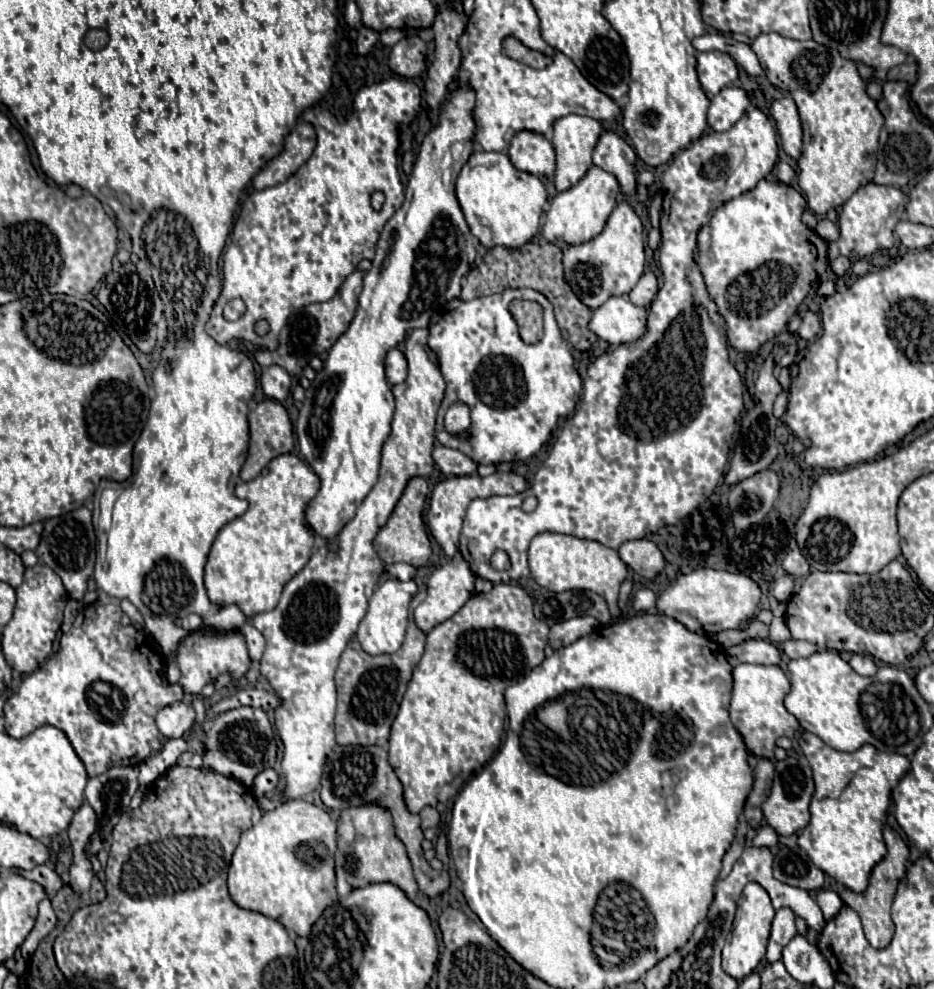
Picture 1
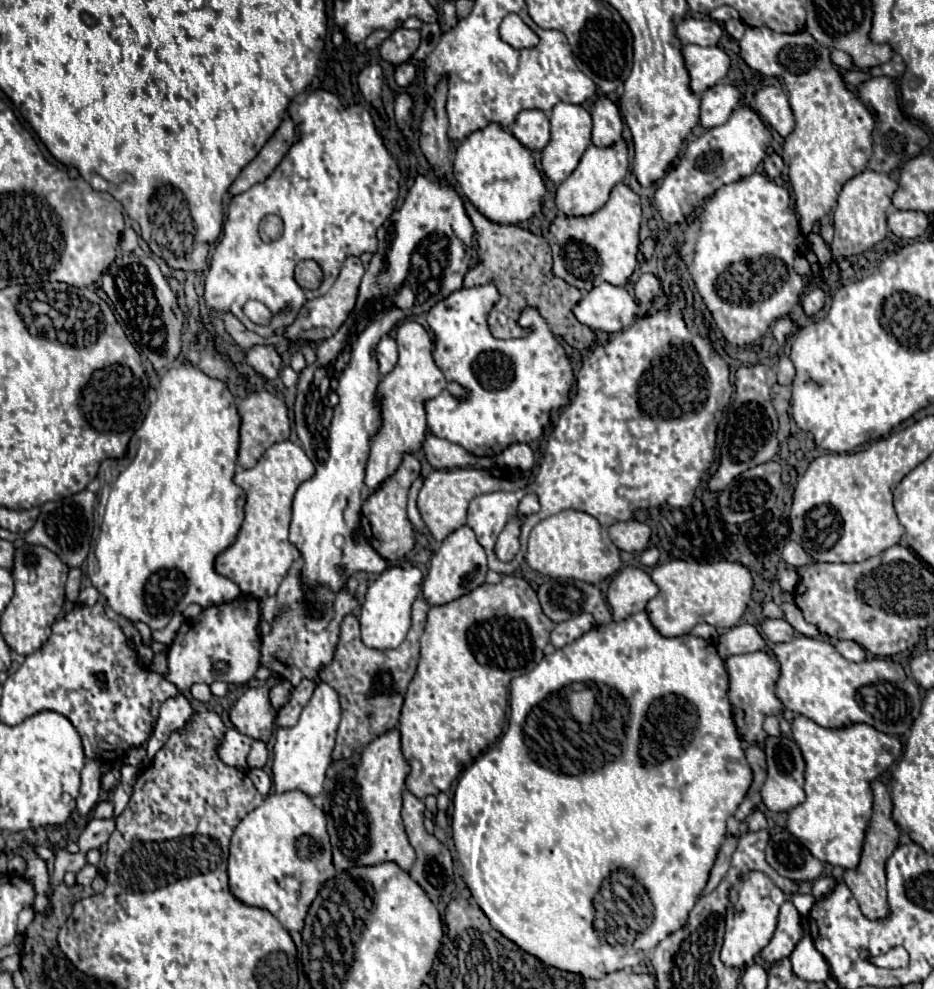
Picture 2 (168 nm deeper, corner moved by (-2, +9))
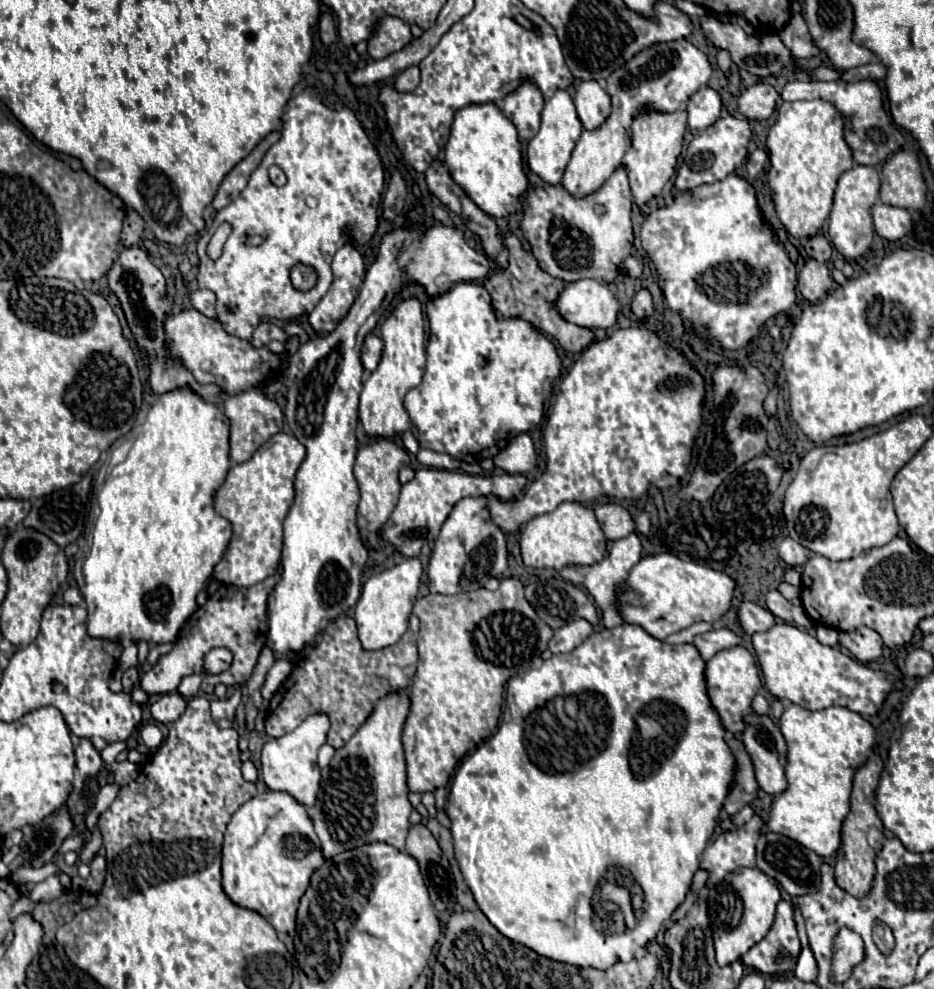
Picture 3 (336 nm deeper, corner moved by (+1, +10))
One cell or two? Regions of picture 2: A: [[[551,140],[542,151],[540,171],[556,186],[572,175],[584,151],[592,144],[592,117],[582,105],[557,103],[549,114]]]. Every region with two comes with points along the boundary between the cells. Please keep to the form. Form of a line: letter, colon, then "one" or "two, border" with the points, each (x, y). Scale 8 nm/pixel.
A: one

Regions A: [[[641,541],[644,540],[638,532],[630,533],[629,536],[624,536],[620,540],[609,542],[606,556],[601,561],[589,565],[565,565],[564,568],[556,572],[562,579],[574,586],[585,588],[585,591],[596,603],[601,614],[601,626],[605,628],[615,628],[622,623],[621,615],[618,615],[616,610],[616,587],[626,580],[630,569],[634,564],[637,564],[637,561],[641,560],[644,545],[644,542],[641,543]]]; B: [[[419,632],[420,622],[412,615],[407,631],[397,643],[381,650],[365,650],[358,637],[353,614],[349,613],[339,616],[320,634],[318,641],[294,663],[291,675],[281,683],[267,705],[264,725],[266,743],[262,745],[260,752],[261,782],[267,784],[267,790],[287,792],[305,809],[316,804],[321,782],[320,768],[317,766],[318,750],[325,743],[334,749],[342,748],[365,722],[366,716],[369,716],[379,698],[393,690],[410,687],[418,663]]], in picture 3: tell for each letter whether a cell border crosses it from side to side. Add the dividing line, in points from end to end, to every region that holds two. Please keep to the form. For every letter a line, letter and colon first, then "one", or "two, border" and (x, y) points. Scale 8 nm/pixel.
A: one
B: two, border (266, 738), (283, 735), (309, 715), (323, 712), (329, 722), (326, 742)

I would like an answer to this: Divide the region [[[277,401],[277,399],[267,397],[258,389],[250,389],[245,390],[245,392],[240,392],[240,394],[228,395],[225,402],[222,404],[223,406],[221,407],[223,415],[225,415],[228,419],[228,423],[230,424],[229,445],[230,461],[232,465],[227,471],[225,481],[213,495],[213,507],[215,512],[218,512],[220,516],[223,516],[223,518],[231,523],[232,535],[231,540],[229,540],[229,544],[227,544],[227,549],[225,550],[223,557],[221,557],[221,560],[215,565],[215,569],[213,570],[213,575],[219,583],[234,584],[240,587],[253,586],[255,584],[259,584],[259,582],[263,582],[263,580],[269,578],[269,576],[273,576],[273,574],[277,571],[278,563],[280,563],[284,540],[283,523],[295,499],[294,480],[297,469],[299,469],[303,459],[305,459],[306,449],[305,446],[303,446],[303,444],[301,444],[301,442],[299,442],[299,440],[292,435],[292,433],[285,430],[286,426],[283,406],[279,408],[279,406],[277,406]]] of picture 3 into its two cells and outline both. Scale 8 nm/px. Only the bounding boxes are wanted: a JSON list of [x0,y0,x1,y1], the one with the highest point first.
[[221,389,285,464],[213,430,305,587]]

